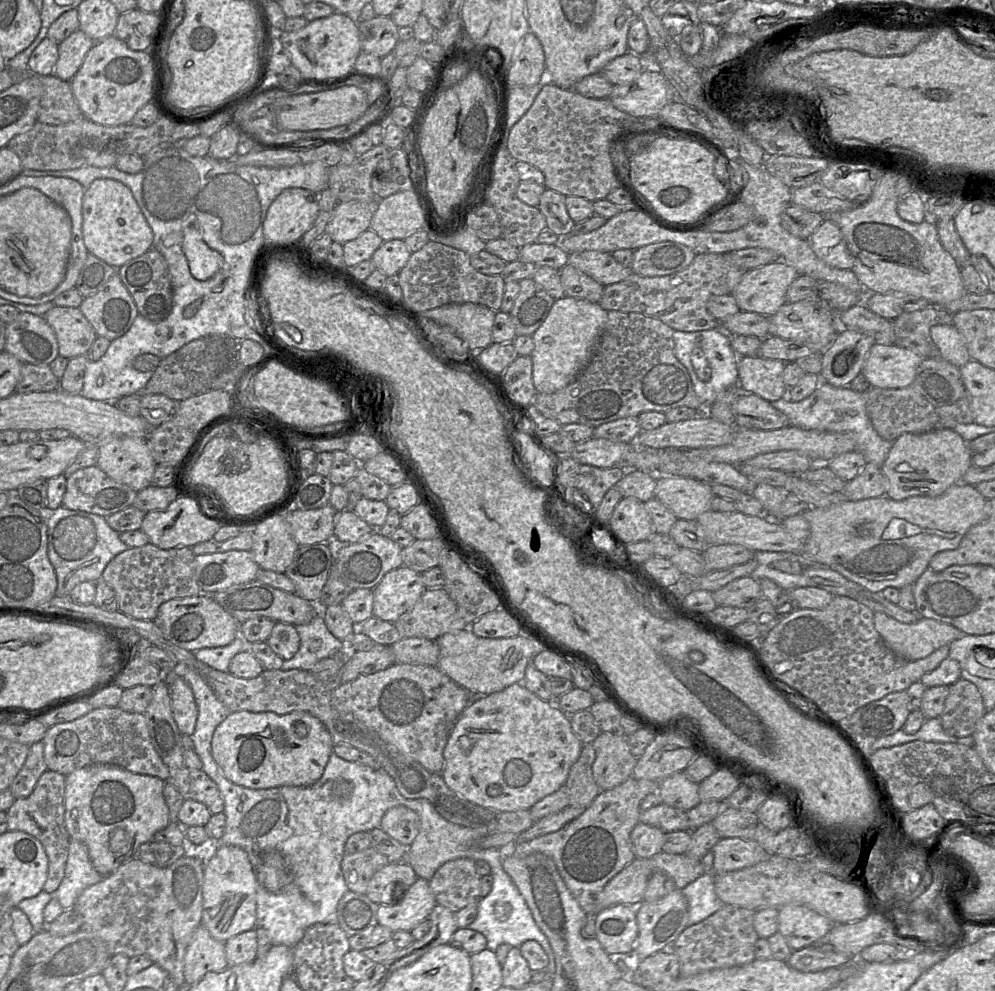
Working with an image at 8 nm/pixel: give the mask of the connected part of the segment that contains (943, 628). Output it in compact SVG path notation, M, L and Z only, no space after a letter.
M874 612L873 619L875 629L886 646L896 655L907 660L923 659L935 650L948 646L966 635L953 625L925 617L920 617L913 623L902 623L882 612Z

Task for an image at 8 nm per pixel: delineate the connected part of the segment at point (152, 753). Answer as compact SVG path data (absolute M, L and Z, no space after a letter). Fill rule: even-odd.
M119 707L93 709L71 722L48 728L42 740L47 769L64 776L96 764L112 764L136 774L168 781L170 769L153 747L144 713L130 713Z

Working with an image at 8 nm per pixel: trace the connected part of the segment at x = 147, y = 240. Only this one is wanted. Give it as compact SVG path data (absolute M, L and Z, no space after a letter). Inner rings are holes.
M96 179L85 189L82 232L88 252L116 269L153 248L153 231L130 188L115 179Z

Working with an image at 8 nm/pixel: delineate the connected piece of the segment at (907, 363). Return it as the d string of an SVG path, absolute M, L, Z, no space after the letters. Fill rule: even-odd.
M875 343L868 352L861 373L871 387L904 388L914 381L922 359L907 348Z

